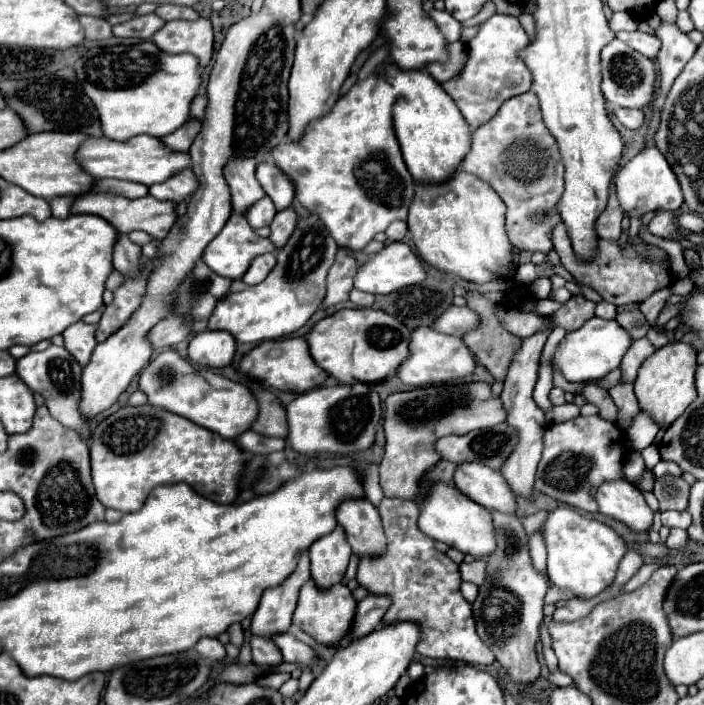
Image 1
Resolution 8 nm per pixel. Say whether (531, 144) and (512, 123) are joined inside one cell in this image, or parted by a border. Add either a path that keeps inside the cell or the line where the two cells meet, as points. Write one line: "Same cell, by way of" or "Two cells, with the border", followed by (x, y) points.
Same cell, by way of (520, 133)

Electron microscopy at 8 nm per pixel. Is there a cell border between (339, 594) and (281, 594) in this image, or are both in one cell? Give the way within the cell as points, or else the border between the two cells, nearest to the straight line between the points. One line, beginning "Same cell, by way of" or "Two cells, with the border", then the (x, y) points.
Two cells, with the border (293, 627), (292, 617), (296, 610), (300, 589), (311, 578)

